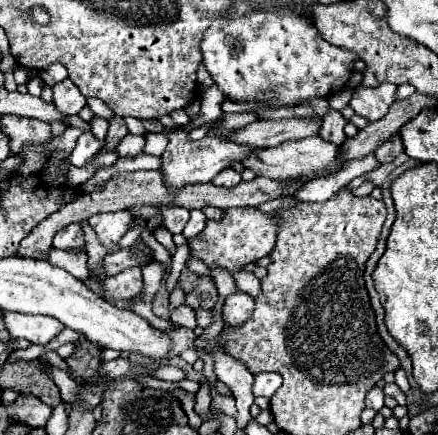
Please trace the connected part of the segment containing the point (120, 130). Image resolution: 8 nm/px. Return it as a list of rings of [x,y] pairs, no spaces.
[[[118,115],[112,117],[112,119],[110,119],[108,133],[106,133],[106,143],[104,143],[104,147],[100,149],[100,155],[102,155],[102,153],[108,153],[108,151],[114,151],[116,145],[120,143],[120,139],[122,139],[124,135],[128,135],[128,127],[126,127],[124,119],[118,117]]]

